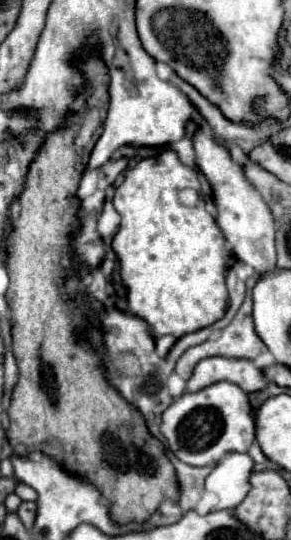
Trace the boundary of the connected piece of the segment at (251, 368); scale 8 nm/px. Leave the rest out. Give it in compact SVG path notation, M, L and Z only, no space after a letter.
M213 356L213 358L205 358L197 364L191 380L187 382L187 392L201 390L201 388L211 386L221 380L235 382L245 392L257 392L267 386L263 368L259 368L253 360Z

